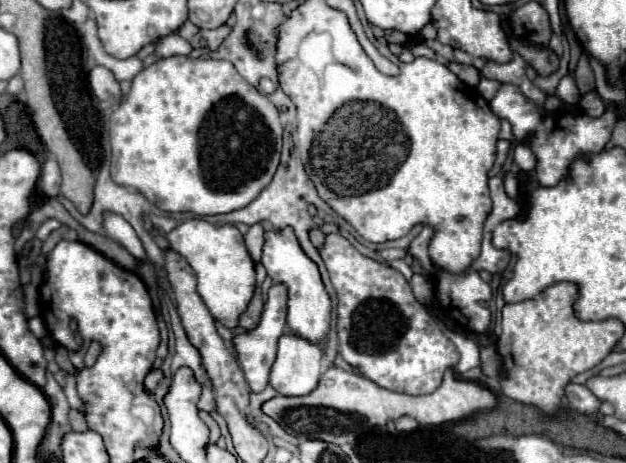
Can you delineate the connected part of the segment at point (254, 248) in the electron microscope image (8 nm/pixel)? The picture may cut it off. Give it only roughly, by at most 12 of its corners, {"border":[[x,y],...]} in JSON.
{"border":[[261,224],[249,228],[245,234],[251,258],[261,260],[263,228]]}

